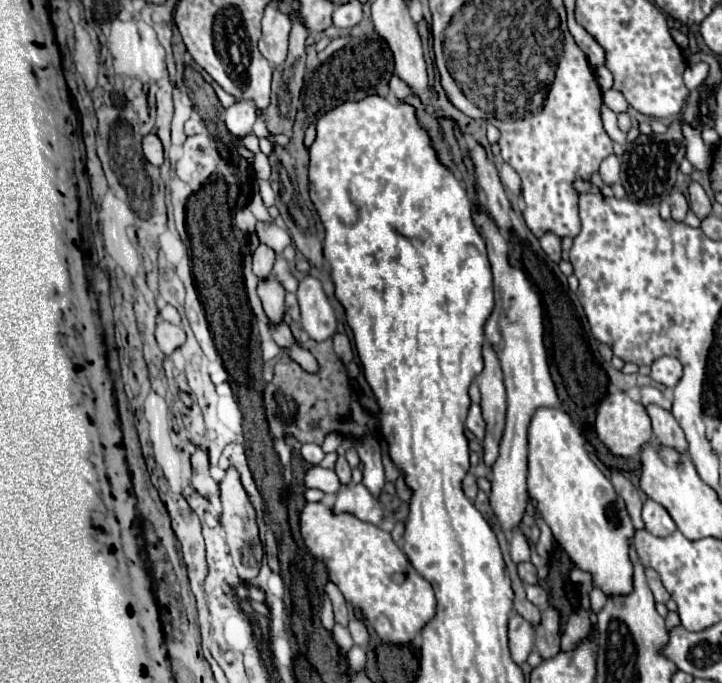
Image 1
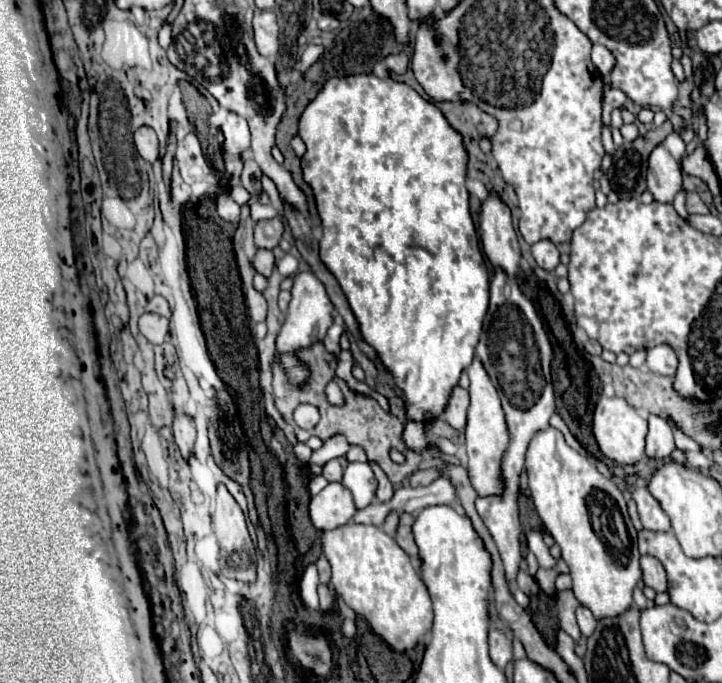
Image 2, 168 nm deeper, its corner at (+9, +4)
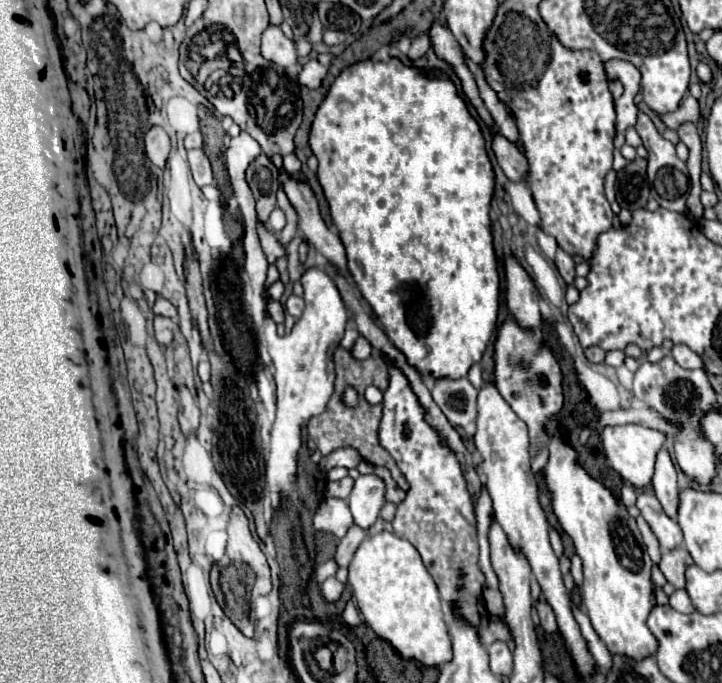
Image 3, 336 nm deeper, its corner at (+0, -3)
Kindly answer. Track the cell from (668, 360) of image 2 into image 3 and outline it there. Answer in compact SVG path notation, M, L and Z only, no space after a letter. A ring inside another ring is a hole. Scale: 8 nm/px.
M676 344L672 350L670 350L670 356L674 358L674 362L686 370L694 370L694 368L702 368L702 362L700 362L700 356L698 354L692 354L692 350L688 350L688 346L680 346Z

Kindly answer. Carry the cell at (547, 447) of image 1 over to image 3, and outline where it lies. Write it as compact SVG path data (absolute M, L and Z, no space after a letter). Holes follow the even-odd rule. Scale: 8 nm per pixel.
M556 438L548 450L550 456L542 472L560 528L572 538L574 550L582 560L582 602L586 614L612 654L624 654L636 660L646 658L656 652L656 638L646 626L646 618L652 610L650 576L654 562L646 552L636 520L610 488L578 464L576 450L568 442Z

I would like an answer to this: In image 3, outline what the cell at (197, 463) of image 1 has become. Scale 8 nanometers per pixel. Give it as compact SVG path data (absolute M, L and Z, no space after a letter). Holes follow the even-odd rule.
M182 388L180 390L180 398L178 398L178 404L180 404L180 412L178 412L178 420L180 420L180 428L186 436L190 434L196 434L198 426L200 426L200 412L198 412L198 406L192 398L192 394Z

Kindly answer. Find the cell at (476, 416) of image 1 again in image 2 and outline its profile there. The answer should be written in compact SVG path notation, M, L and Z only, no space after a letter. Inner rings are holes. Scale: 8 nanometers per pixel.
M455 385L455 391L451 391L451 399L447 401L447 407L443 411L443 419L455 429L463 429L467 423L467 407L469 407L467 389Z

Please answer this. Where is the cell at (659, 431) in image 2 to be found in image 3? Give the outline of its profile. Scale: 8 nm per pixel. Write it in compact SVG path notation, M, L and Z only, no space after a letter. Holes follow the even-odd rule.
M662 446L656 456L656 470L654 470L652 486L664 512L674 520L676 510L678 510L678 484L676 484L676 466L666 446Z

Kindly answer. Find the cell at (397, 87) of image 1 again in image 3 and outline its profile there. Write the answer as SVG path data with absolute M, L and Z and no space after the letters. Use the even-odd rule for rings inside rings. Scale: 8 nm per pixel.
M422 34L417 36L411 44L410 50L408 52L408 58L411 61L415 61L421 58L427 50L430 48L431 42L428 34Z

